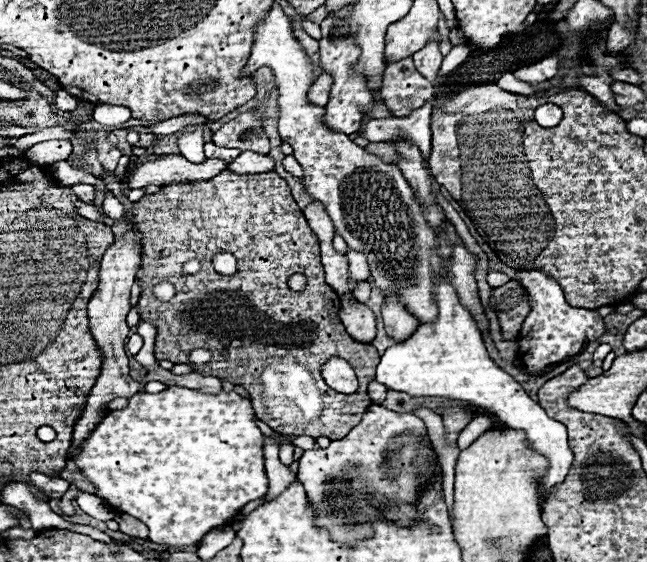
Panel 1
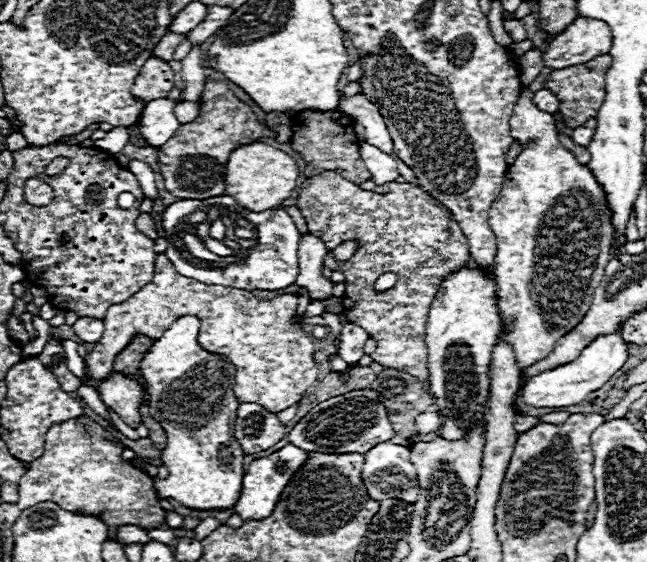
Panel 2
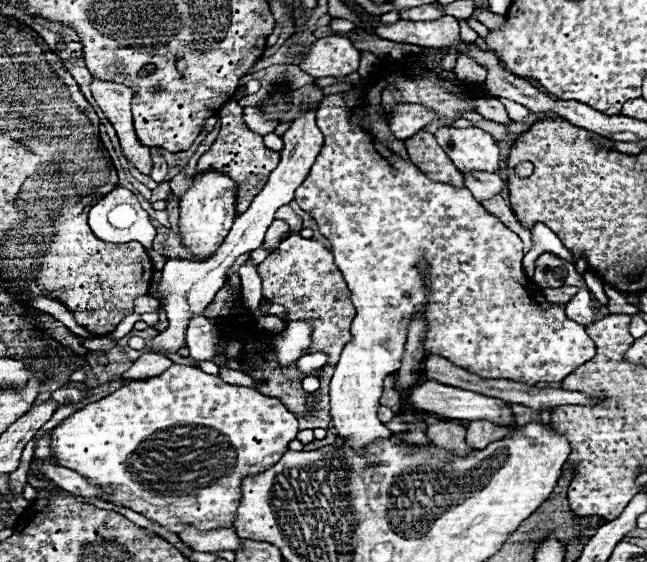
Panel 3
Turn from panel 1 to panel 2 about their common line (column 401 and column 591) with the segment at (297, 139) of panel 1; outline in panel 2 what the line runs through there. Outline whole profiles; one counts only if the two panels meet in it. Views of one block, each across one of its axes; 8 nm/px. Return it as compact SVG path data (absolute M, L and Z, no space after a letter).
M524 88L510 118L512 138L522 144L522 152L514 164L508 166L502 190L488 210L488 224L496 236L494 276L504 324L502 332L506 334L504 340L512 344L516 366L522 370L536 364L536 360L544 360L544 356L552 352L556 340L568 334L584 318L584 312L588 312L592 304L592 288L600 284L604 268L612 260L610 248L614 240L612 210L604 188L594 178L592 170L580 164L576 156L560 144L554 116L536 108L532 100L534 92Z

